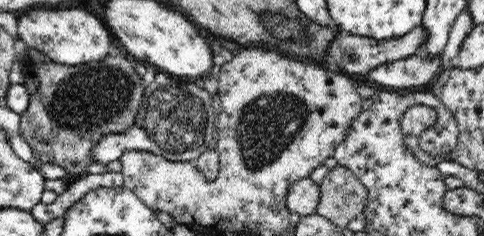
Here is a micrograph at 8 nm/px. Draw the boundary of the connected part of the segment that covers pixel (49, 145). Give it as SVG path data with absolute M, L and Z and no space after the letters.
M107 56L102 62L103 72L101 62L67 66L46 60L42 62L41 68L37 68L26 80L30 104L20 116L20 133L32 148L32 154L41 163L56 164L67 171L68 186L89 175L87 168L92 164L91 148L103 136L126 133L134 125L143 105L145 86L141 76L137 76L135 68L131 66L131 62L121 56Z

